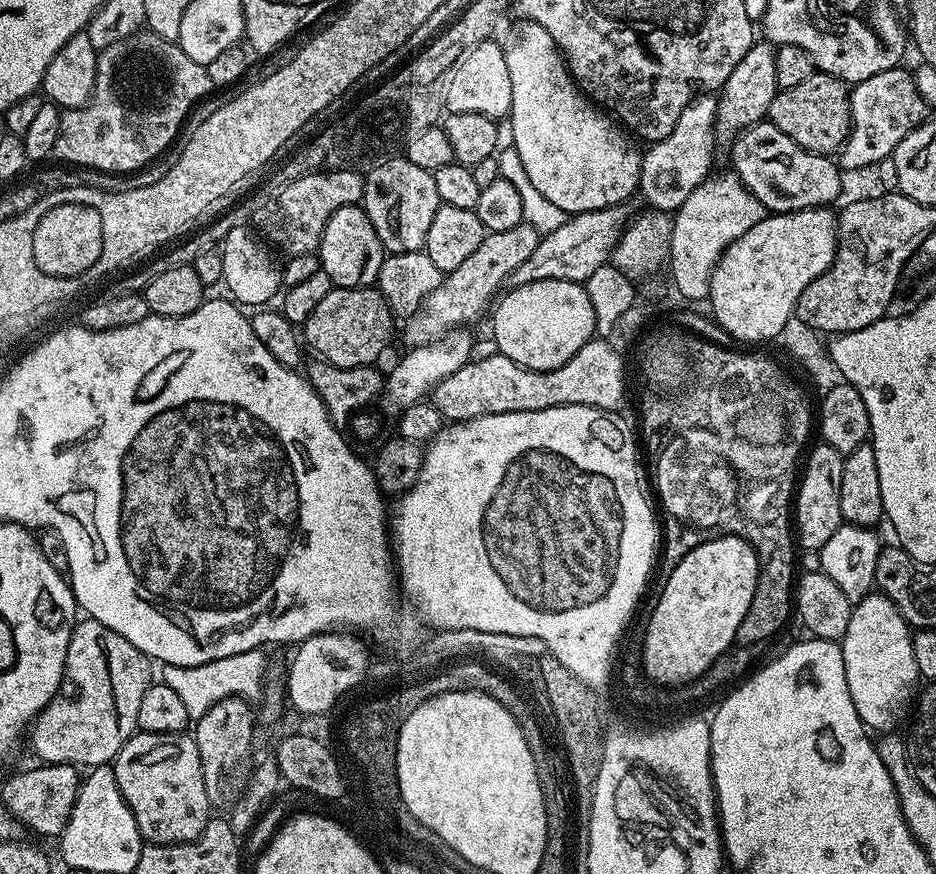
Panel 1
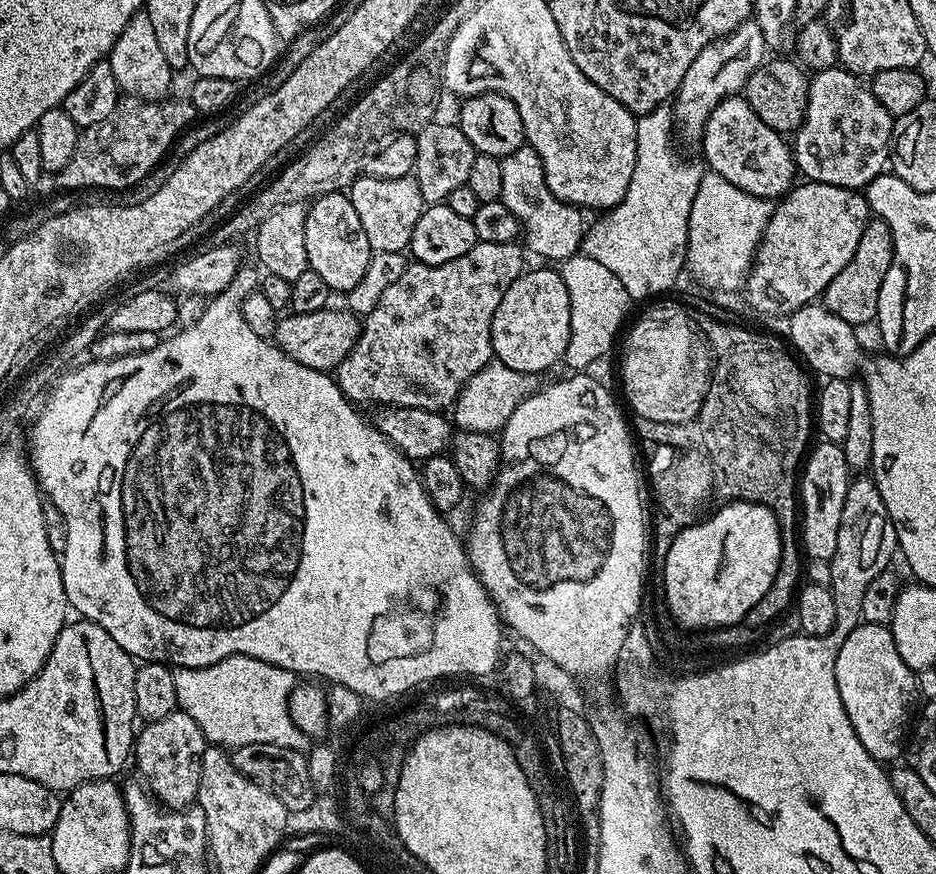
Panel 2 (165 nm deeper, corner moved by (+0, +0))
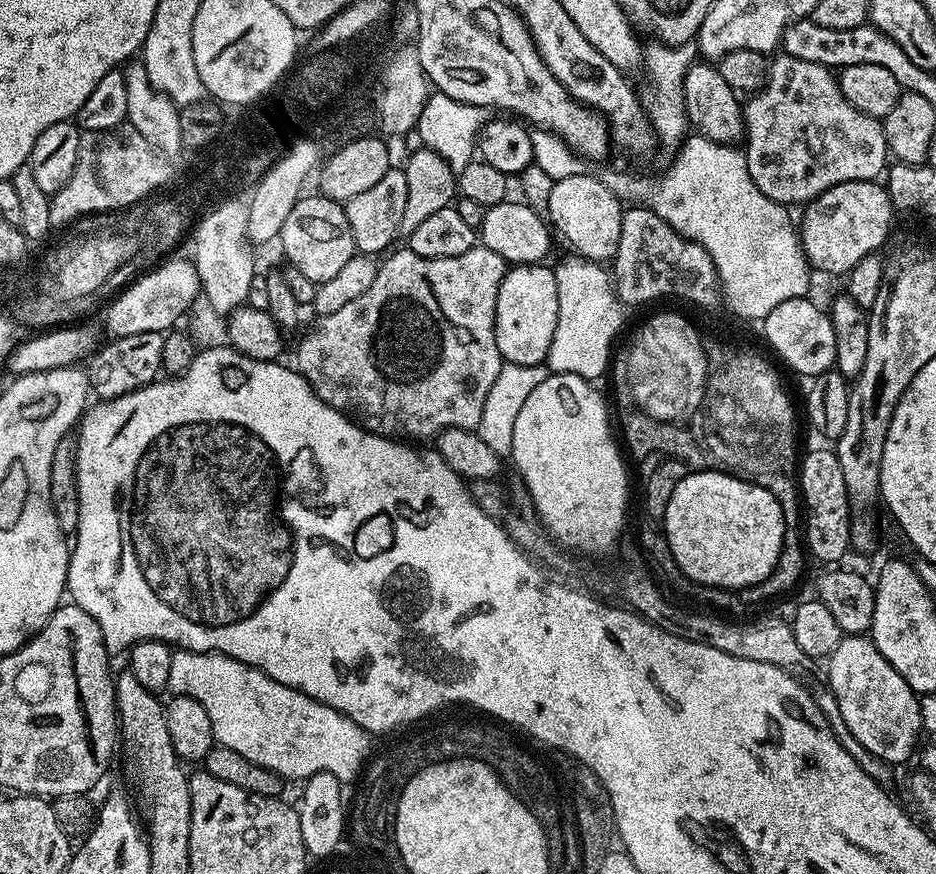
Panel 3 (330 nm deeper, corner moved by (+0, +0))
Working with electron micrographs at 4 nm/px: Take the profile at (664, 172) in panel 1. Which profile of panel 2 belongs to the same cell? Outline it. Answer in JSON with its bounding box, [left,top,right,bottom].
[672,22,767,143]

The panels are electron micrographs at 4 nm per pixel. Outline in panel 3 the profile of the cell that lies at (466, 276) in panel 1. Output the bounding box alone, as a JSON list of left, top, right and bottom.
[295,246,506,442]

